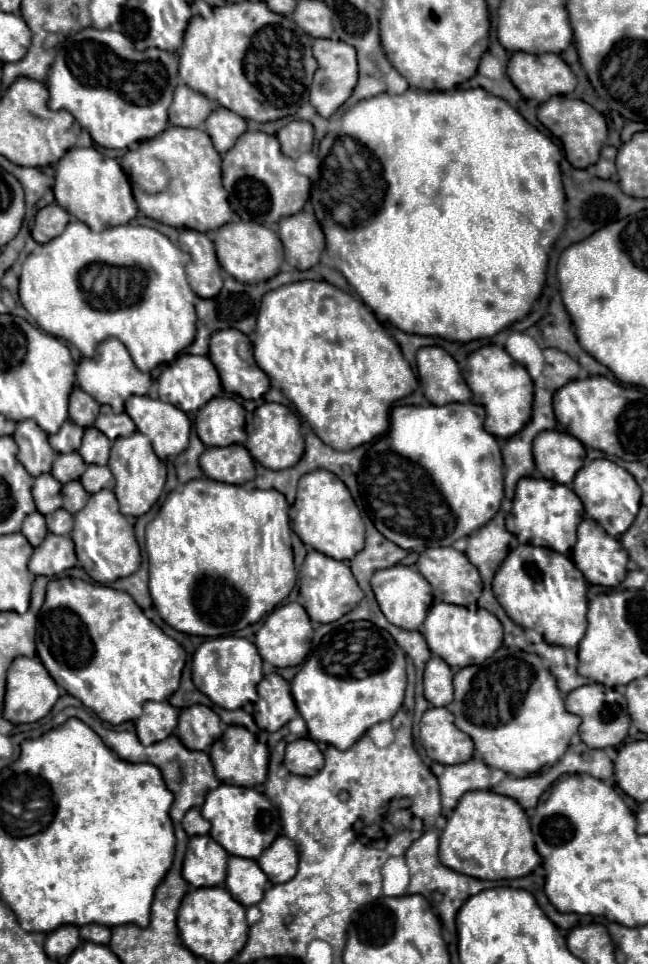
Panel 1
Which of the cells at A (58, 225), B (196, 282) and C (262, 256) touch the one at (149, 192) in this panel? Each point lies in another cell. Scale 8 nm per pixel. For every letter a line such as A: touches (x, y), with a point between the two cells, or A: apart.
A: apart
B: touches (195, 230)
C: touches (222, 225)

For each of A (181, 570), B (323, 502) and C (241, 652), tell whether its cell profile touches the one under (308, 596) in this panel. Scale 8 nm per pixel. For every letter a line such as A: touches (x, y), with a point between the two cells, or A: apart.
A: touches (297, 577)
B: touches (327, 555)
C: apart

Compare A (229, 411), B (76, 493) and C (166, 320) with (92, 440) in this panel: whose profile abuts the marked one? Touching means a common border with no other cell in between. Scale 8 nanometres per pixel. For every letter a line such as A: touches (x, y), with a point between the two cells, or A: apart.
A: apart
B: apart
C: apart

